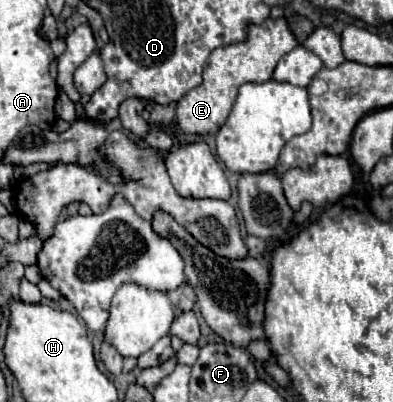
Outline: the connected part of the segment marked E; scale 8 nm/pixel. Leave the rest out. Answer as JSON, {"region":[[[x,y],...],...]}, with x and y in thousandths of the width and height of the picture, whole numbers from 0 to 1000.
{"region":[[[677,45],[667,60],[631,70],[631,100],[606,109],[580,109],[539,124],[519,164],[519,204],[483,224],[448,264],[453,313],[478,333],[550,333],[575,303],[590,259],[601,249],[606,219],[626,204],[682,204],[702,169],[702,154],[758,114],[723,45]]]}

